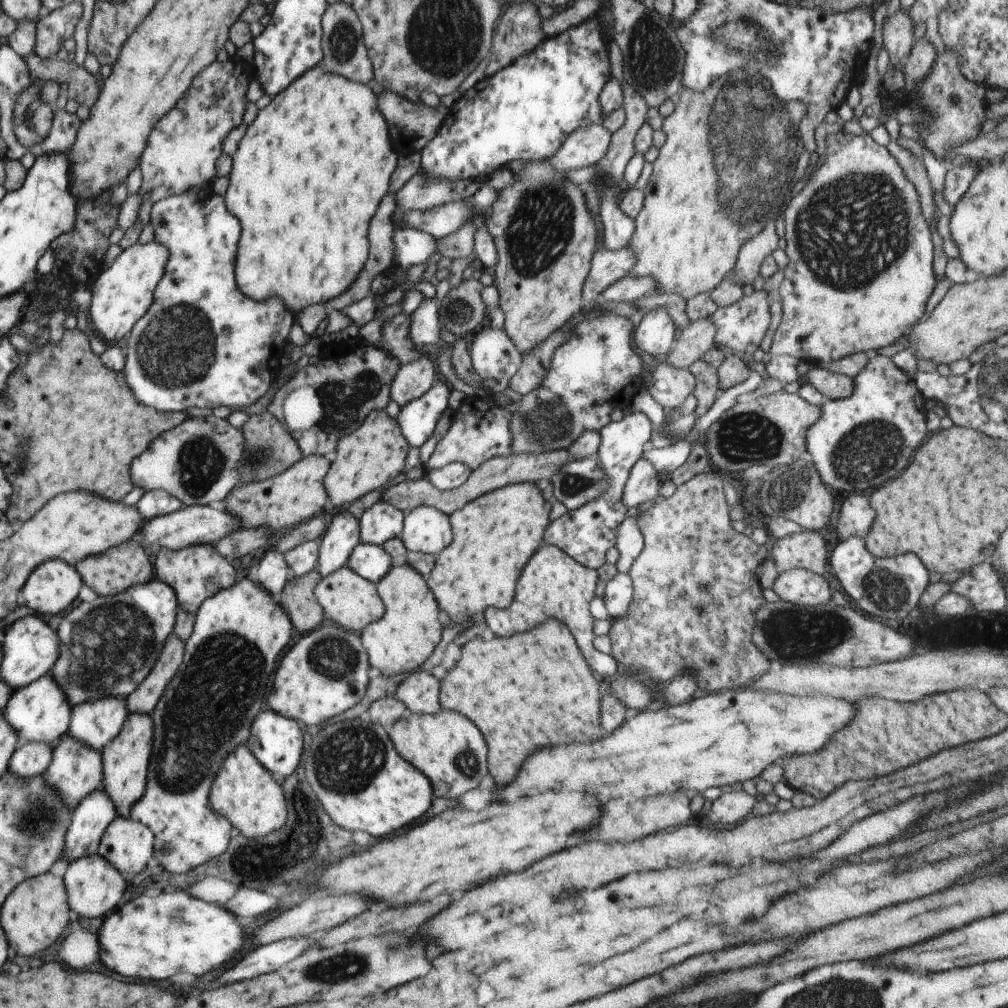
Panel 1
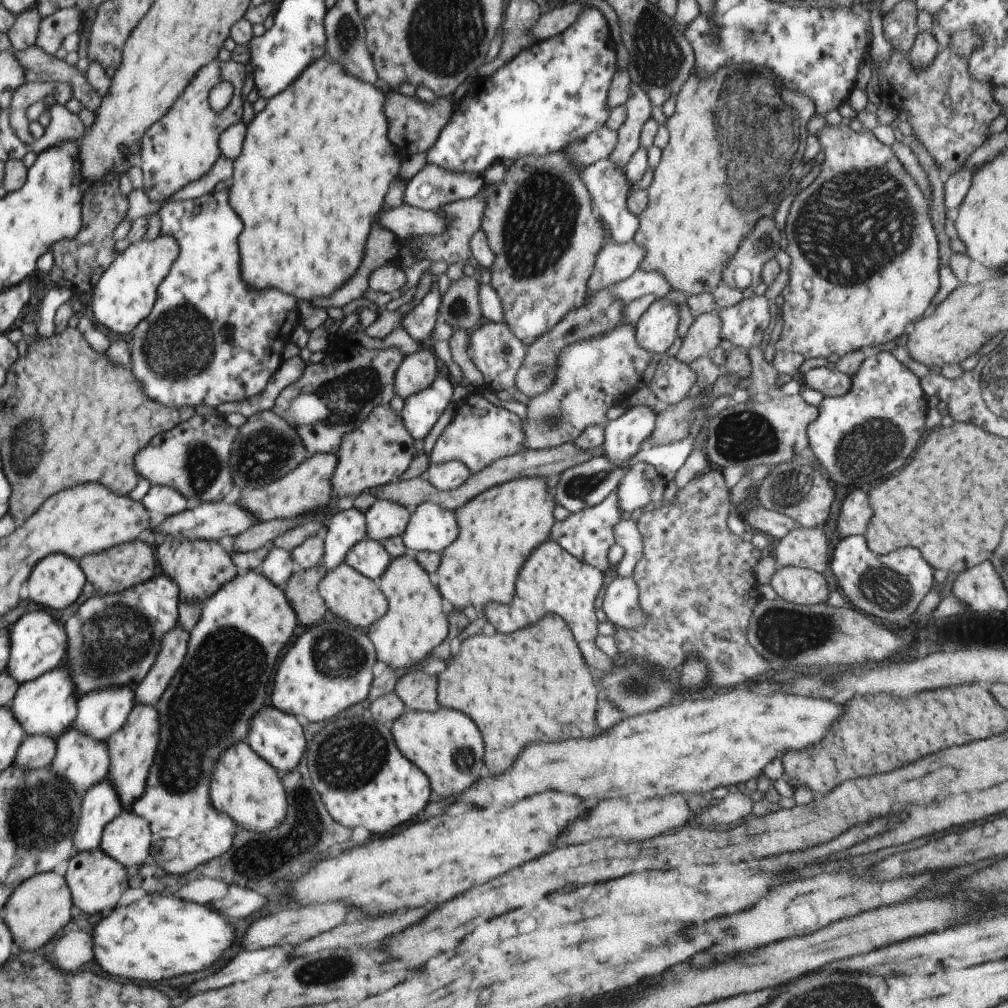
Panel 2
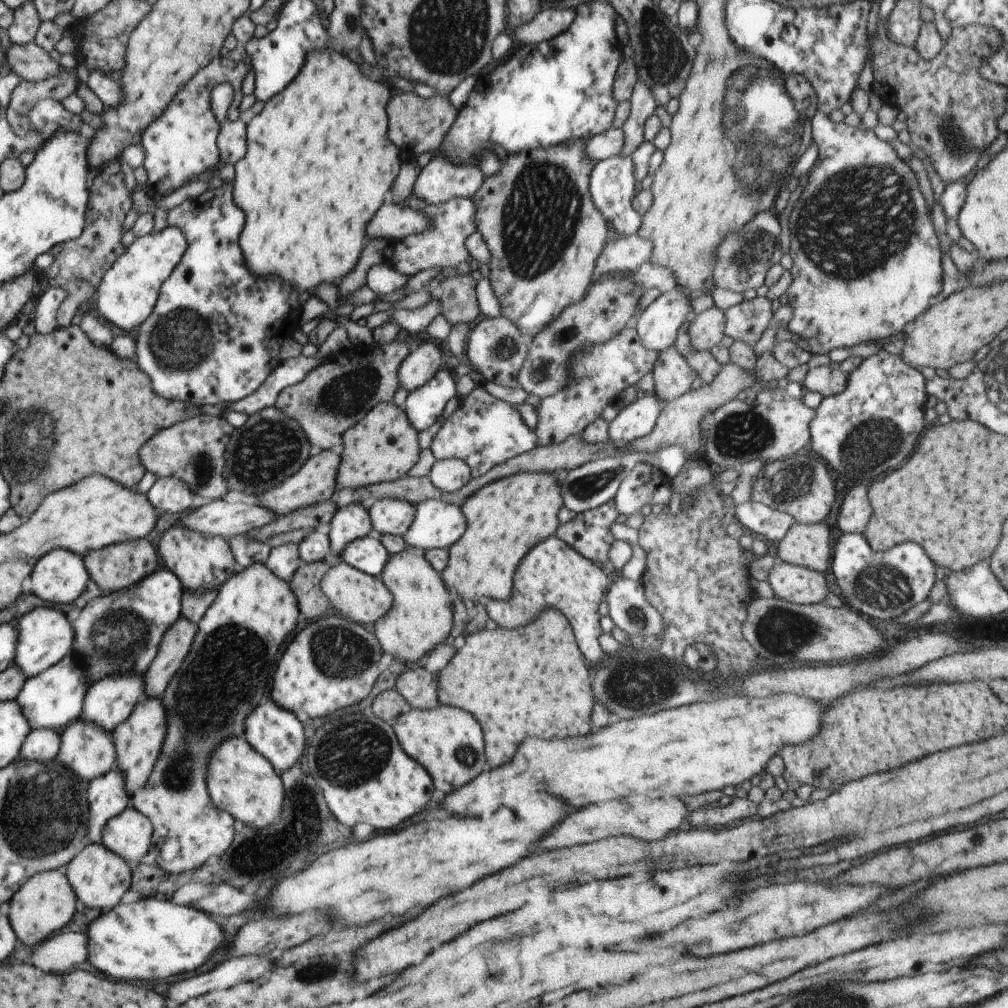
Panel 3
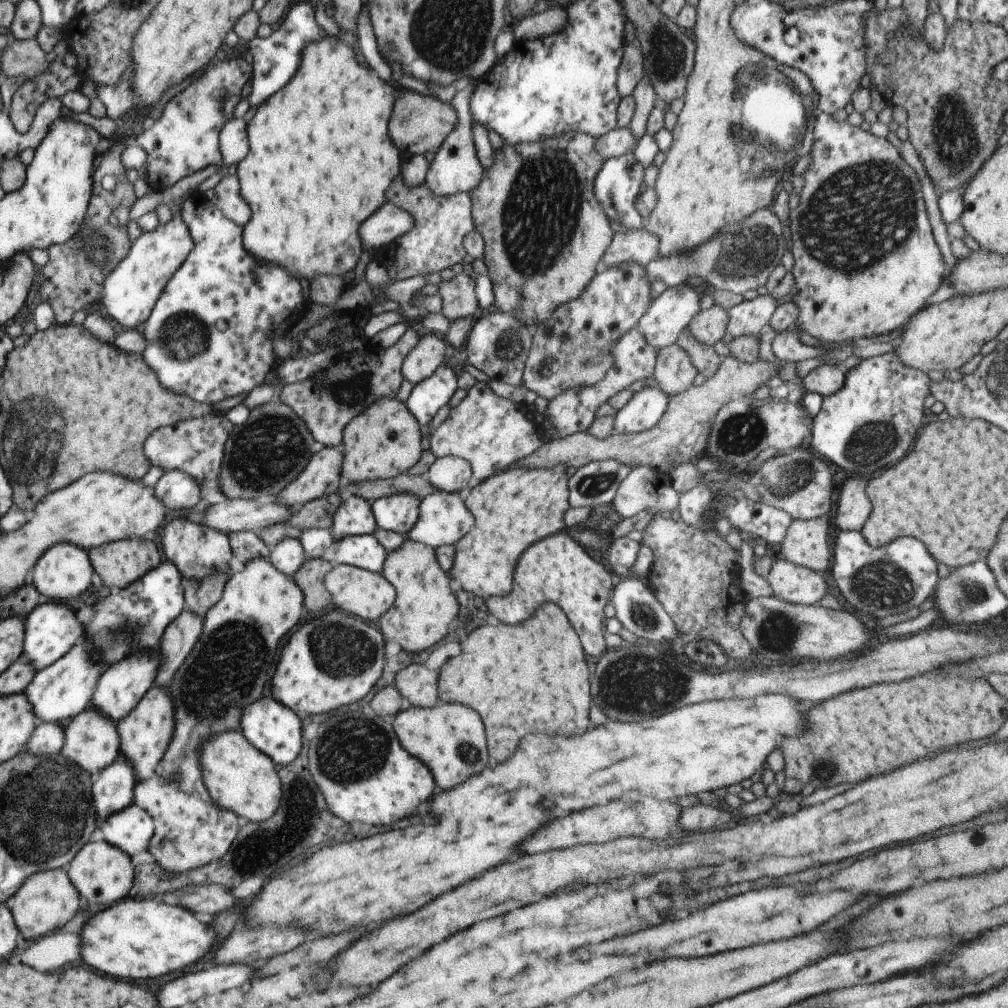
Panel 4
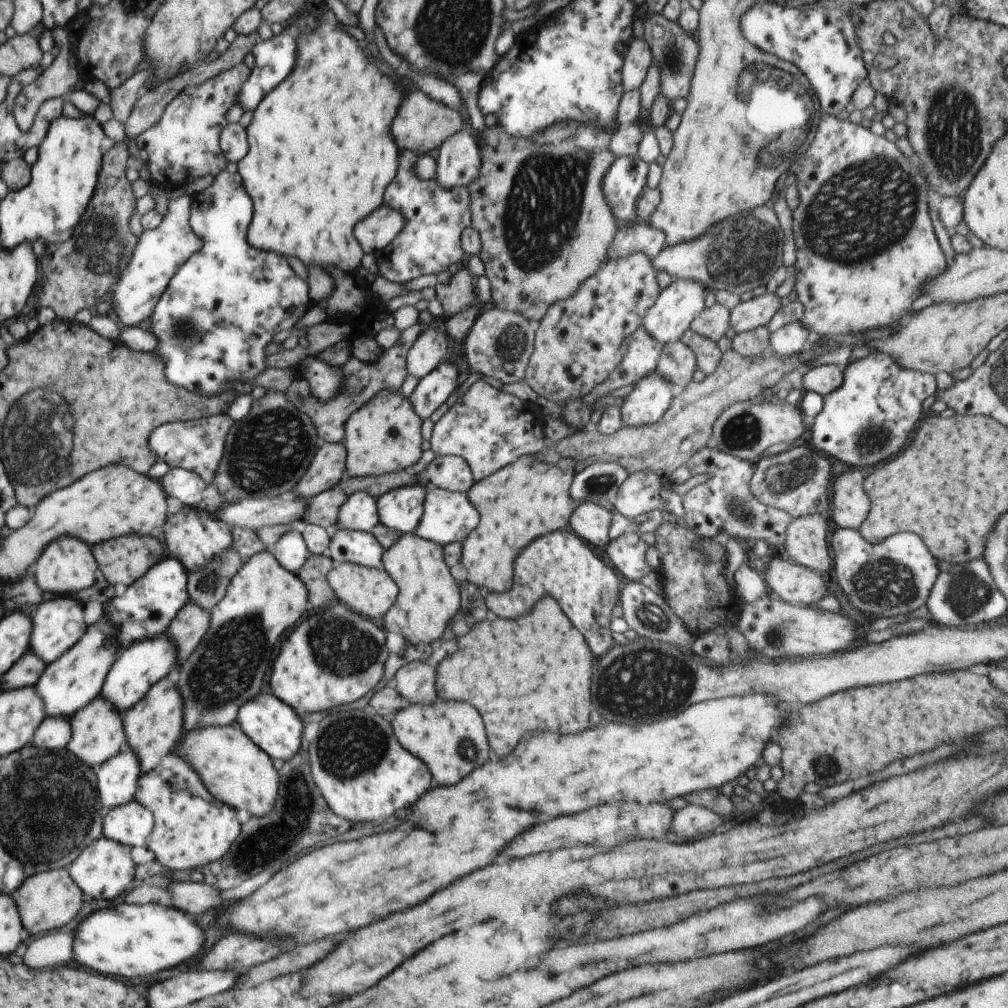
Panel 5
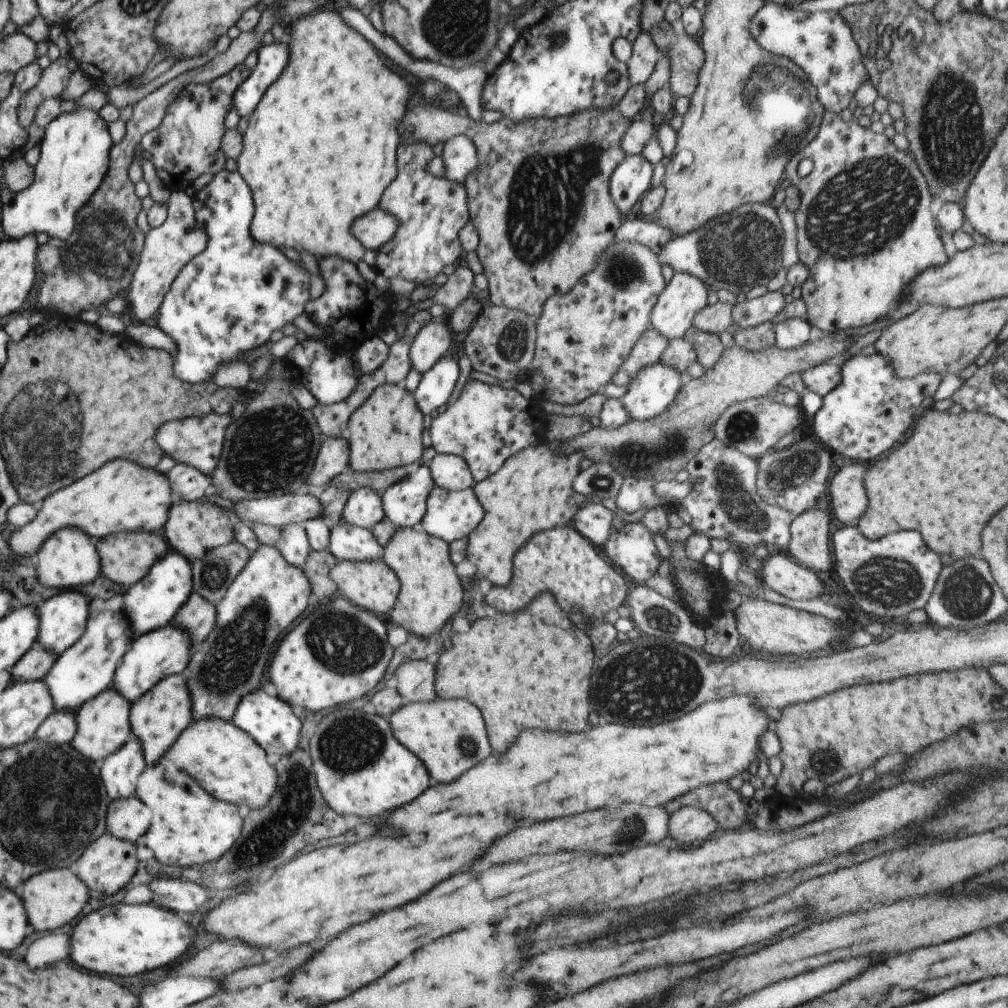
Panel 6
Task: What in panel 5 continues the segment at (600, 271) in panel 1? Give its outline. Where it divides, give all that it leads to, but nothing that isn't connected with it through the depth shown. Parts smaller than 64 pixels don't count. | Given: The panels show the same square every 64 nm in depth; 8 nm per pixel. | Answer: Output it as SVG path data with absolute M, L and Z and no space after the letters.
M645 221L628 222L619 226L607 256L610 259L625 257L633 252L643 252L652 260L666 246L665 234Z

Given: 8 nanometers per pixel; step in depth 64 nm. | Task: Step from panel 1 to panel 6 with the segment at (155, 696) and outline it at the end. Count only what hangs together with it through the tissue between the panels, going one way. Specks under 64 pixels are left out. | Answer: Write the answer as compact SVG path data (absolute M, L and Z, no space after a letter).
M192 592L191 598L175 616L174 625L184 629L191 636L193 648L214 630L218 622L218 609L215 606L213 602L200 596L200 593Z

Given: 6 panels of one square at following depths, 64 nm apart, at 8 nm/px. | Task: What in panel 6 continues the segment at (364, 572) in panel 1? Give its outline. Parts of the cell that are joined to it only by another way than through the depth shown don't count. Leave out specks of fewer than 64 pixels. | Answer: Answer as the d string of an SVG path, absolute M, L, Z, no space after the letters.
M341 521L330 527L327 550L338 561L373 561L378 559L380 546L371 529Z

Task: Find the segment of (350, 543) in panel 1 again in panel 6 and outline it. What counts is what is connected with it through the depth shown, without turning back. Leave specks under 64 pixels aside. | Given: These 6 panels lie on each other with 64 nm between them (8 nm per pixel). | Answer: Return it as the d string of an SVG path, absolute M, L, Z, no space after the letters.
M369 486L356 489L349 496L342 514L351 525L371 529L385 518L381 494Z

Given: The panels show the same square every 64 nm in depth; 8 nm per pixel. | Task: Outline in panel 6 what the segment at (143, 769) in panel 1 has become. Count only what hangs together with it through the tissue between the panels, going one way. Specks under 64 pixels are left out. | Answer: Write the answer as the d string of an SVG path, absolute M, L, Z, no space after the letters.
M185 672L159 680L156 686L140 695L140 698L131 704L131 732L140 739L148 768L158 763L166 754L166 750L172 748L179 736L183 734L182 730L191 726L190 722L196 722L192 718L193 704Z

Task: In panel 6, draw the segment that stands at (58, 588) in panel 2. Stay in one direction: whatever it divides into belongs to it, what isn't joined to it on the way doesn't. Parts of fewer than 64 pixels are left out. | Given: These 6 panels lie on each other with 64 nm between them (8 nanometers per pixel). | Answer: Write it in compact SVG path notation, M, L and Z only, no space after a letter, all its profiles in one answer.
M66 527L52 534L38 552L37 577L45 586L60 590L78 590L78 586L90 584L100 574L100 557L88 533L76 527Z

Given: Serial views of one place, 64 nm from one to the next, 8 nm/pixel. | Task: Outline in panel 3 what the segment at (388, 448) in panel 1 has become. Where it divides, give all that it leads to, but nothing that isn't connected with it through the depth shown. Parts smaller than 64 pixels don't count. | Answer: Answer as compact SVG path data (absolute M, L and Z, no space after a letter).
M391 401L375 404L360 422L344 431L343 444L338 449L341 455L337 472L338 488L373 489L406 475L418 462L421 452L418 433L403 407Z

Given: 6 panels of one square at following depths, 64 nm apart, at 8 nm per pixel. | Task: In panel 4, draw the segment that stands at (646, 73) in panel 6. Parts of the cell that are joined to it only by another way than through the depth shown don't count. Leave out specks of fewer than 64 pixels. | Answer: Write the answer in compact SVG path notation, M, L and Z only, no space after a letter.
M637 42L625 46L617 78L617 89L621 98L632 95L636 85L644 78L644 59L644 53Z

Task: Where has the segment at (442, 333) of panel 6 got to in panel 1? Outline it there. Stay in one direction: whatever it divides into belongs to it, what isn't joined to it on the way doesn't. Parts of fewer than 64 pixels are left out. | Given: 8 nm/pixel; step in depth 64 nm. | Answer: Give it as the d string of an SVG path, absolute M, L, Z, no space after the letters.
M427 354L399 367L390 388L390 400L395 400L401 408L420 398L436 383L436 368Z

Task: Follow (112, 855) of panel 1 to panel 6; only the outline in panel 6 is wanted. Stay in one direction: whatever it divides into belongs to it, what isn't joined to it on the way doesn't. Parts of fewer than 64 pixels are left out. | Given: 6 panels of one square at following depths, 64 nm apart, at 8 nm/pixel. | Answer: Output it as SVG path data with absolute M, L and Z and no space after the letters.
M134 794L112 801L107 814L106 832L138 844L140 838L150 830L153 821L151 809Z

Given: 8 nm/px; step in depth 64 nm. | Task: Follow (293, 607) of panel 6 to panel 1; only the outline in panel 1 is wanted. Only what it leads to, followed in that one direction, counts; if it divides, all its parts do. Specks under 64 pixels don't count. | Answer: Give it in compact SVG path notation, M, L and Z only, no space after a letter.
M245 574L235 586L208 598L196 613L193 631L185 640L183 664L163 692L160 706L151 714L157 718L152 780L147 780L148 796L134 804L130 816L155 832L156 860L164 869L176 874L194 870L230 850L232 826L225 816L209 806L209 792L224 758L250 738L252 723L262 710L262 702L266 702L266 686L274 674L274 664L290 642L295 627L280 602L273 601L260 583Z

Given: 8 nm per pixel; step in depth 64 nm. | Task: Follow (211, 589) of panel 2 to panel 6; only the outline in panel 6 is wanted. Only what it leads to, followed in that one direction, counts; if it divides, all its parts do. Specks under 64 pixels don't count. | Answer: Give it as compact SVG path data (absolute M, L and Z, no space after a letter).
M205 499L200 501L180 500L179 503L171 505L170 518L167 519L162 532L171 541L173 550L187 557L191 563L202 558L213 548L226 546L234 538L232 524L226 516L226 510L222 510L222 507L205 501Z

